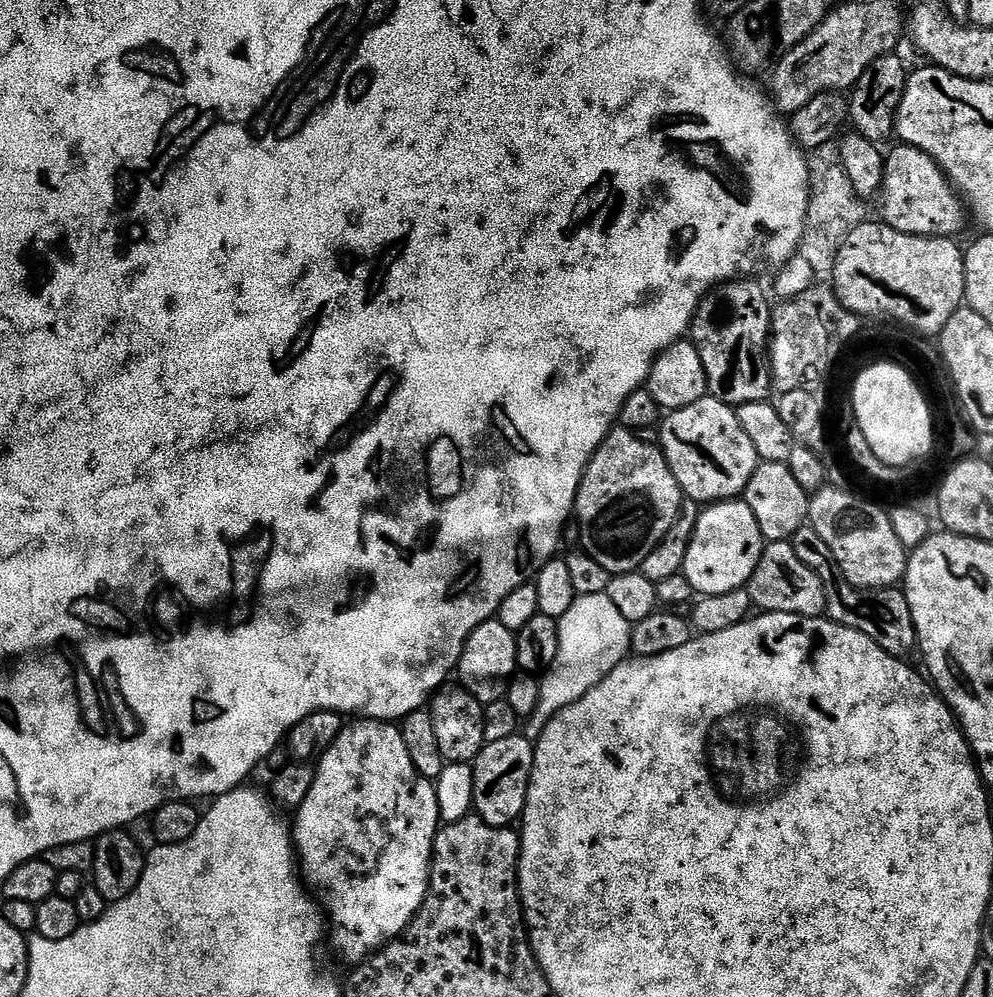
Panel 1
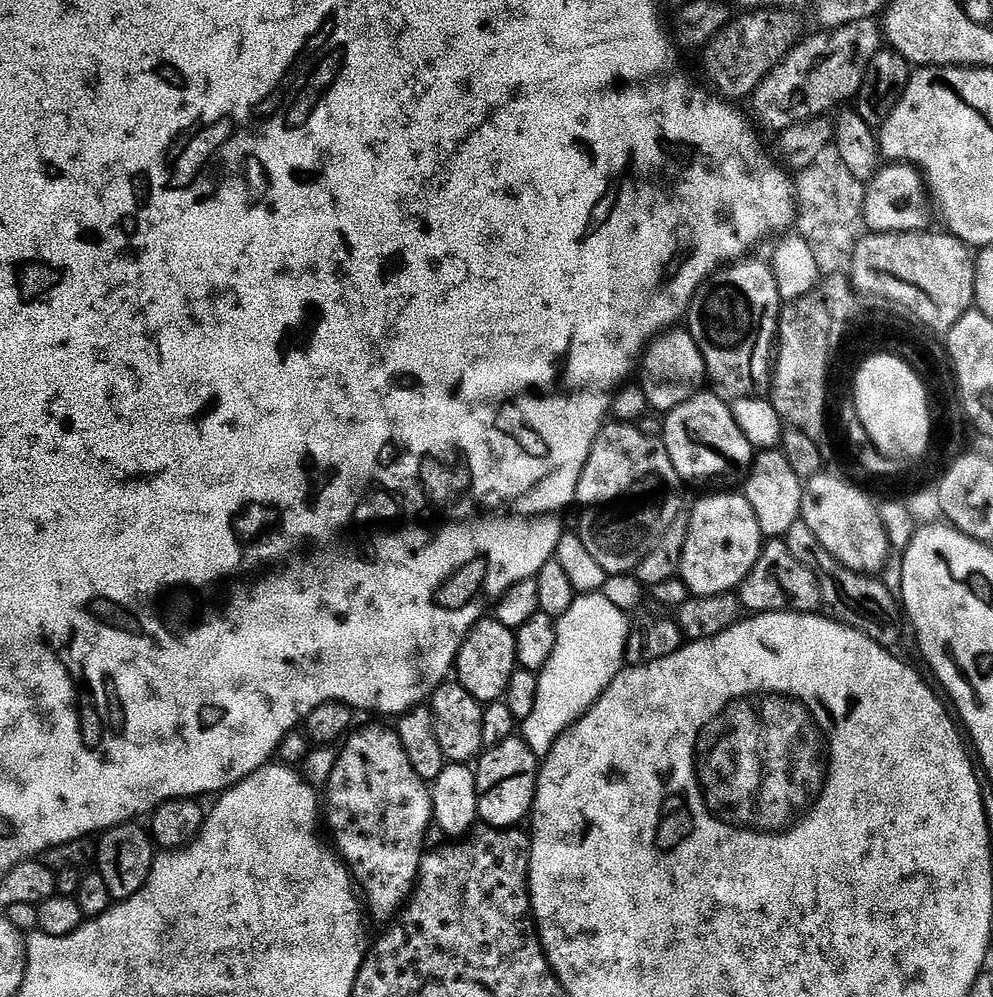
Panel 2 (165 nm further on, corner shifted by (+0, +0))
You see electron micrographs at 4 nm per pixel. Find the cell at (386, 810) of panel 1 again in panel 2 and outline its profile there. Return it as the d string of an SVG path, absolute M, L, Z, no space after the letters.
M364 728L361 732L355 732L343 741L344 749L328 776L326 824L332 827L332 836L337 844L335 847L351 871L357 877L368 876L367 907L369 904L378 916L392 918L412 895L416 877L420 874L420 862L426 851L424 835L428 832L428 824L430 828L434 820L432 794L429 785L416 773L414 766L410 766L410 758L406 758L406 750L402 750L402 742L396 737L395 731Z

